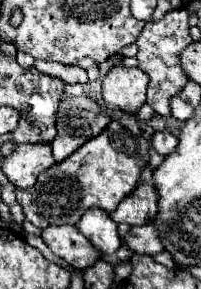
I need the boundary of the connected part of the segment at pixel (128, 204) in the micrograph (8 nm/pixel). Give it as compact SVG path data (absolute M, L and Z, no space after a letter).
M150 166L144 168L142 178L138 182L138 188L122 200L122 204L116 208L116 212L110 214L110 218L116 224L128 224L128 226L142 226L150 222L158 214L158 190L152 182L152 170Z

